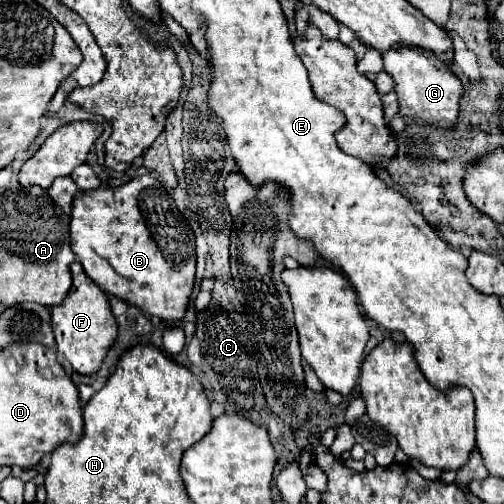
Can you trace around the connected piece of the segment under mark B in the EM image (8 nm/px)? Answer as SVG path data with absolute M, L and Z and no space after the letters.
M141 175L121 187L95 189L77 197L71 207L71 249L85 273L107 295L115 295L141 309L147 317L157 317L165 323L183 319L195 283L195 235L157 179Z

